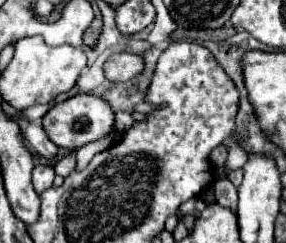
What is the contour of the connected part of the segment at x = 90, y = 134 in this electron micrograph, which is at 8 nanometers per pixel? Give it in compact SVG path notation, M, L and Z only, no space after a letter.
M79 93L67 101L55 103L43 117L43 129L57 147L73 151L73 149L79 149L79 147L107 135L113 129L113 119L115 119L115 115L107 101L103 101L97 95Z

